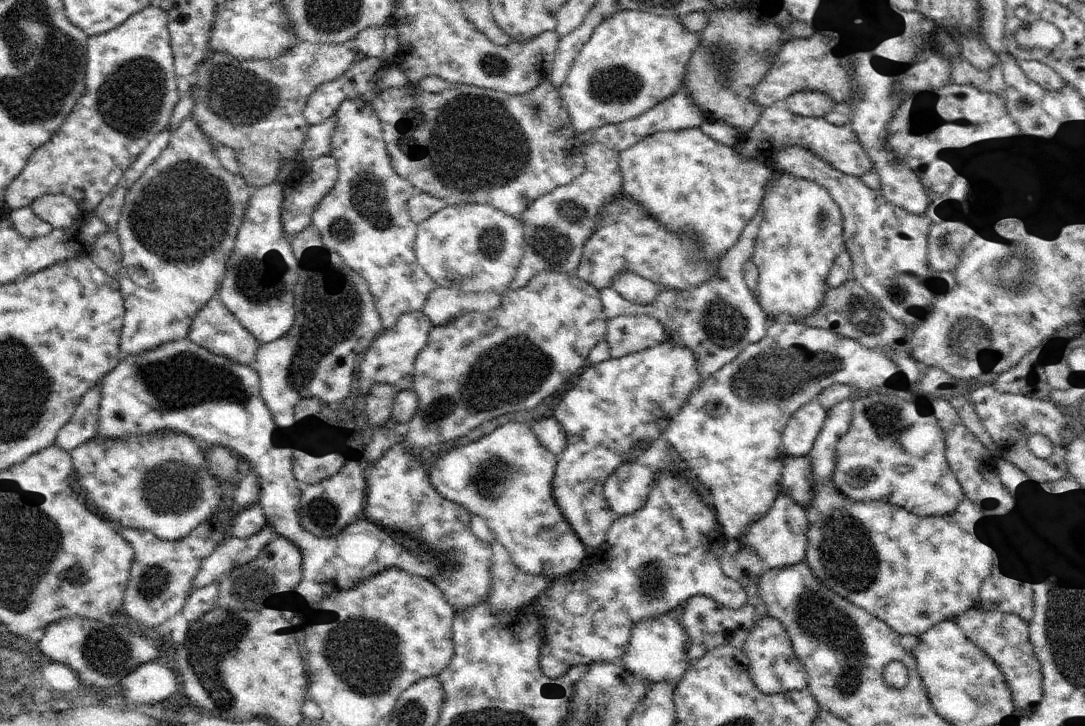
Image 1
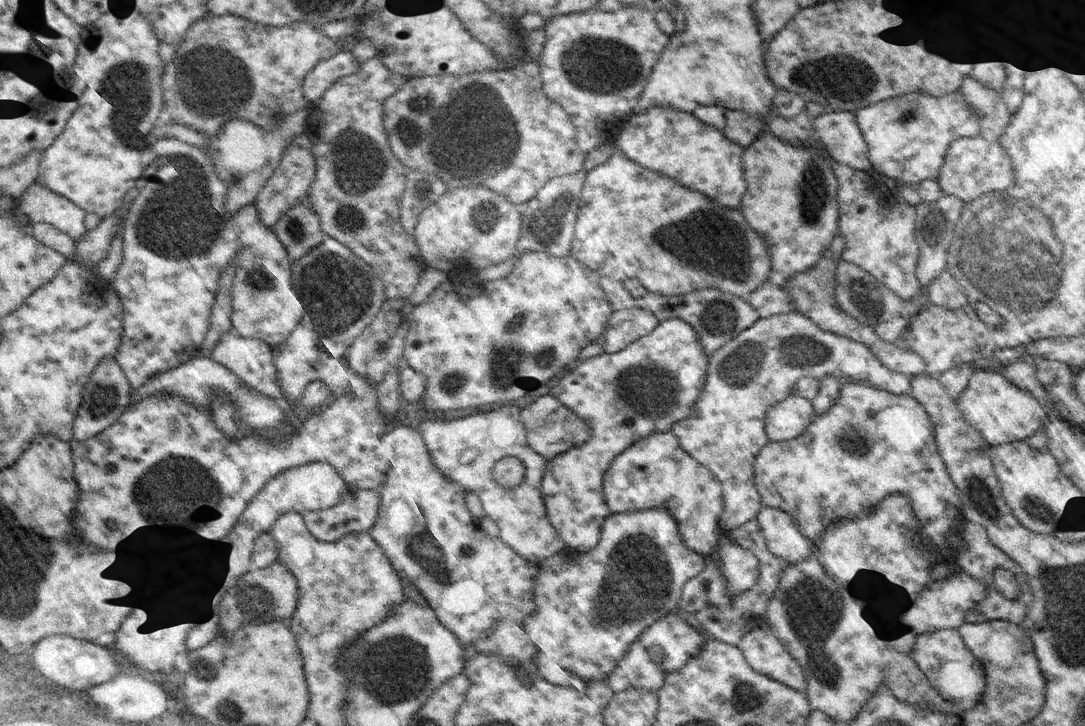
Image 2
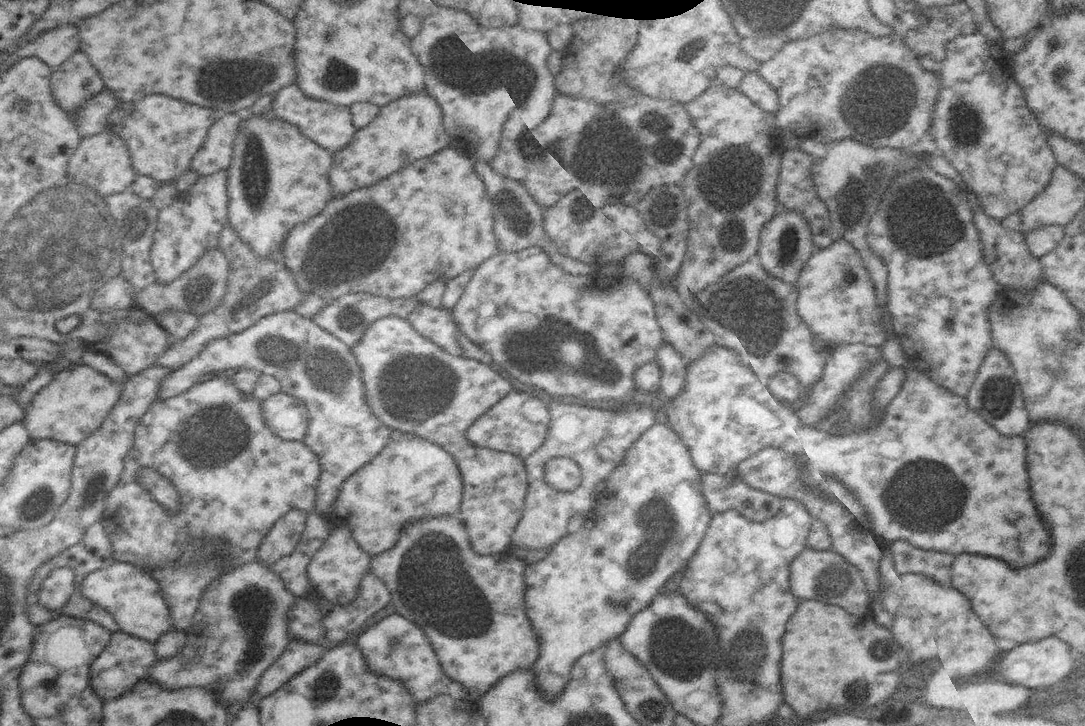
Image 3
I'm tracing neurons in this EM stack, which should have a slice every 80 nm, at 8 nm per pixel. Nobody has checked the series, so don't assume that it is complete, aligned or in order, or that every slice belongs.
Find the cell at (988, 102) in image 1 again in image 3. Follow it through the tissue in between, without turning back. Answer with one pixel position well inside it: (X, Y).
(162, 135)

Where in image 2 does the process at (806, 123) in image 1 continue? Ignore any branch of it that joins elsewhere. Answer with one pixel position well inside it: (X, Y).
(839, 132)

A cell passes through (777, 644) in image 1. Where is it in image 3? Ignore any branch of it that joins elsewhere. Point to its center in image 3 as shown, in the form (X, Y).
(298, 655)

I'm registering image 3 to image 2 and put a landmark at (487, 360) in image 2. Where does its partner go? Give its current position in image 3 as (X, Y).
(581, 359)

